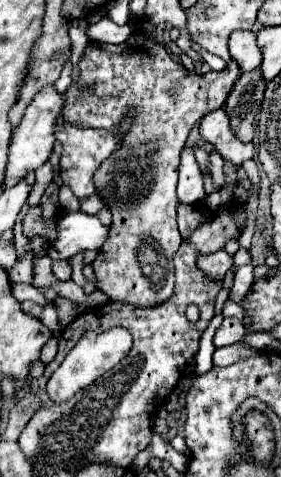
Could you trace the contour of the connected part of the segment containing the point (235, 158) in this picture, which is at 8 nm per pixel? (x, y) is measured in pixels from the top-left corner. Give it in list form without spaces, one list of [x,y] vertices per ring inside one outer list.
[[[218,108],[218,110],[208,112],[200,122],[200,134],[202,134],[204,140],[208,140],[220,152],[220,156],[226,162],[236,166],[238,184],[246,188],[248,196],[252,196],[254,194],[254,184],[248,180],[246,172],[242,170],[242,162],[248,160],[248,158],[253,158],[254,146],[246,144],[246,142],[240,142],[240,138],[236,138],[226,110]]]

